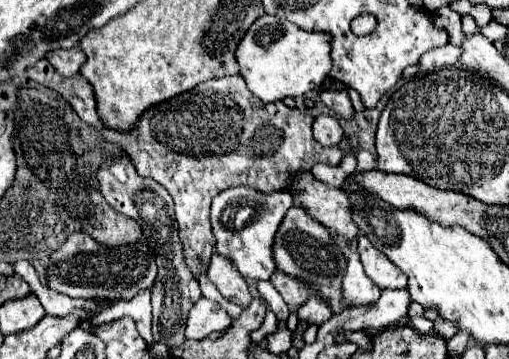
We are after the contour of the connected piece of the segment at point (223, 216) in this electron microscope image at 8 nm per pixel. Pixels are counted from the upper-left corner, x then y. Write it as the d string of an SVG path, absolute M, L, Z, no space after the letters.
M235 186L223 190L213 198L211 206L211 226L215 234L217 254L227 258L237 268L237 272L241 272L247 280L259 280L259 278L269 280L269 276L277 268L271 254L273 236L291 206L293 196L287 190L269 196L259 194L257 190L251 190L247 186Z

